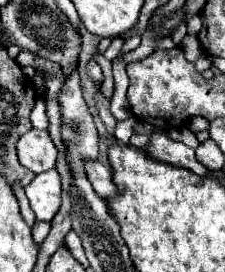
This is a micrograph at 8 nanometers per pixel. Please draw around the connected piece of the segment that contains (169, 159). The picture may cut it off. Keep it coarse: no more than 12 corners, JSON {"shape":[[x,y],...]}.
{"shape":[[154,133],[146,153],[152,159],[184,167],[198,177],[208,169],[194,149]]}

